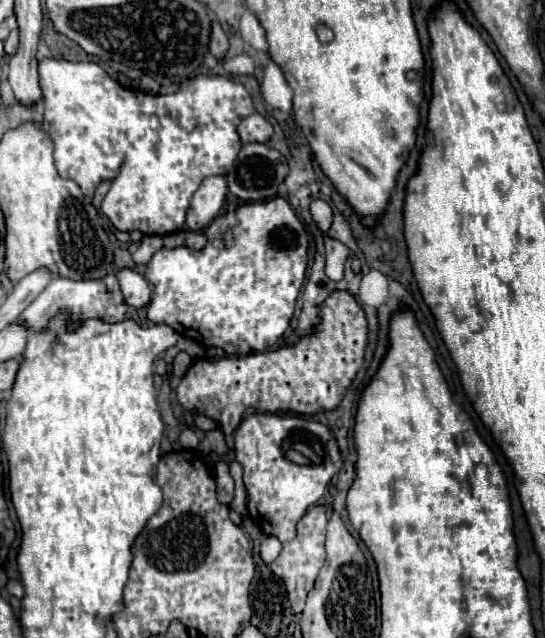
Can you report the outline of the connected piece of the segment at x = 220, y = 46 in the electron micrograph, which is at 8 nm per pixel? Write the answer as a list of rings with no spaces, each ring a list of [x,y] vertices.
[[[216,20],[212,24],[212,34],[210,34],[210,52],[216,60],[222,60],[228,52],[228,36],[224,34],[224,30]]]

